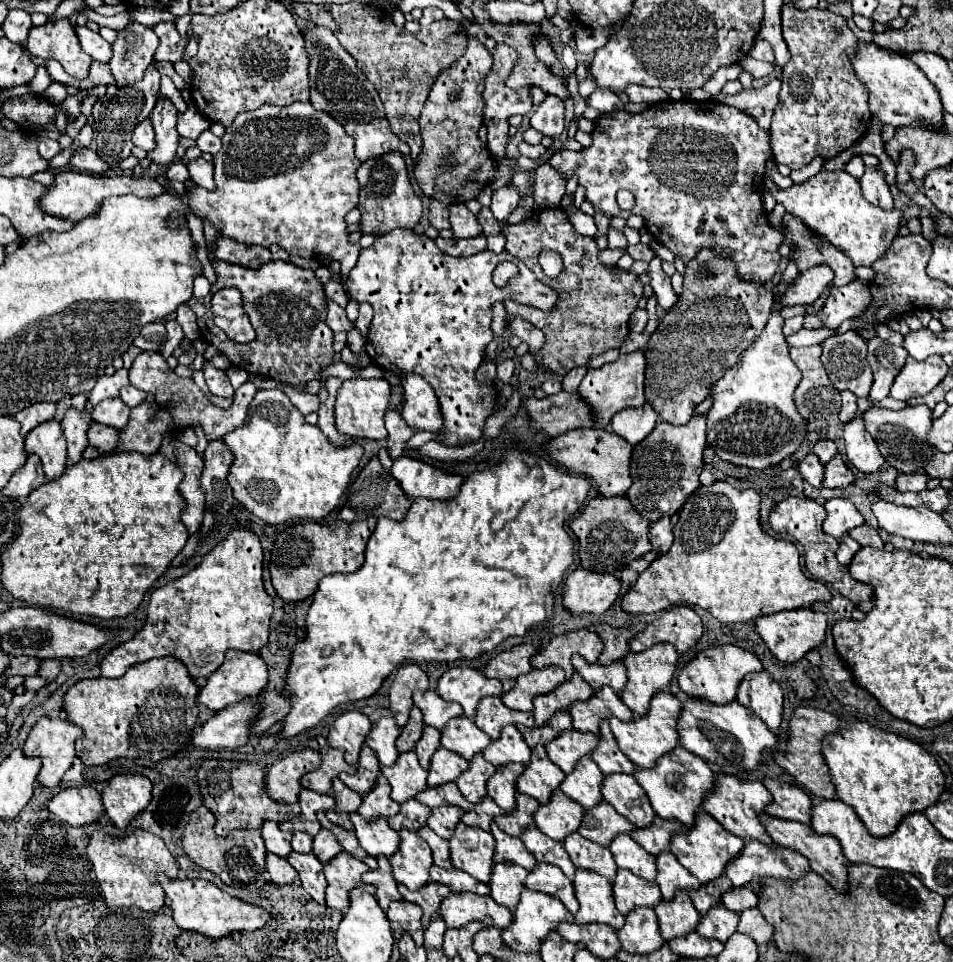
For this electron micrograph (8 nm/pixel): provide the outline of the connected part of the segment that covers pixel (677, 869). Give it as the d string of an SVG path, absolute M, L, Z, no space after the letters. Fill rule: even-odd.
M669 850L657 856L657 868L657 884L665 902L675 898L675 890L697 890L701 886L701 882L697 882L697 878L693 878Z

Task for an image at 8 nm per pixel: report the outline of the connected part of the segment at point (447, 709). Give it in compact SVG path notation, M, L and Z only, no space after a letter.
M417 690L413 694L413 702L417 708L421 708L423 722L437 730L443 730L451 718L463 716L463 710L461 706L457 706L457 702L447 702L433 690L425 690L425 692Z

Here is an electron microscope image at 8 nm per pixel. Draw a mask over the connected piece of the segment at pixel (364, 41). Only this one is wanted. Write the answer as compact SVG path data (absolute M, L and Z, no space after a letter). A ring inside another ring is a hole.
M293 2L289 8L299 18L309 20L315 26L325 26L333 34L337 34L337 40L355 58L359 70L375 84L375 90L377 90L381 102L385 104L385 118L389 120L389 126L391 126L393 134L399 140L403 140L405 144L409 144L411 158L415 160L419 156L421 144L423 144L421 142L421 134L419 134L417 118L421 114L421 108L423 108L423 104L427 100L427 94L429 94L435 78L441 72L445 72L447 68L451 68L465 54L465 46L467 46L467 30L465 30L465 26L455 22L455 20L443 18L439 22L429 24L427 28L421 28L421 32L417 36L413 36L405 28L395 26L393 20L391 20L391 14L385 12L383 8L375 6L375 4L361 4L361 2L347 2L347 4L301 4L301 2Z

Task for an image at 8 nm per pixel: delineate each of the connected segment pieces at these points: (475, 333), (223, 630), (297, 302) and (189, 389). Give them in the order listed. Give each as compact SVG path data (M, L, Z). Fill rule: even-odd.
M399 228L379 236L373 246L361 250L357 266L351 270L345 286L349 290L349 298L353 298L359 304L367 302L373 306L375 314L373 314L373 322L371 322L367 346L365 346L371 362L399 376L419 374L435 390L435 396L439 400L439 408L443 414L443 428L437 434L437 442L451 448L481 440L485 420L493 414L493 408L497 402L495 388L487 384L477 384L477 378L475 378L477 366L481 366L481 362L485 360L485 348L493 340L491 338L493 302L511 298L545 312L553 310L553 306L557 304L557 292L551 286L545 286L541 280L537 280L537 276L521 260L513 258L509 252L493 254L489 250L483 250L467 258L455 258L441 252L437 244L429 240L425 234L419 236L413 230L399 230ZM503 260L517 264L519 274L517 274L517 282L507 284L505 288L497 288L491 282L491 272Z
M233 530L225 542L217 544L201 560L201 564L195 570L191 570L187 576L181 576L151 594L145 626L131 640L113 648L103 658L101 676L121 678L127 672L127 668L131 668L133 664L141 664L151 658L173 656L187 666L189 676L199 684L199 688L205 686L207 678L221 666L227 650L257 652L261 646L267 644L273 600L263 588L261 574L263 574L263 550L261 550L259 538L247 530Z
M271 260L259 270L233 266L227 262L213 262L217 272L217 284L211 286L211 294L205 298L191 298L189 306L197 314L201 336L223 352L231 364L247 370L249 374L261 374L281 380L293 388L303 388L311 380L321 378L321 370L333 362L333 332L325 324L325 292L323 284L315 278L313 270L299 268L291 262ZM221 288L237 288L245 300L245 312L251 316L251 324L257 338L249 344L235 344L221 338L211 314L211 296Z
M141 352L129 370L129 380L135 388L139 388L147 394L147 400L141 406L131 408L129 424L119 432L119 442L113 452L135 450L141 454L155 454L161 446L161 440L167 434L177 436L185 428L195 428L195 424L199 424L203 428L205 438L209 442L221 440L229 430L243 426L249 404L257 392L253 382L245 382L243 386L239 386L235 390L235 400L229 408L225 408L225 410L217 408L213 402L207 400L207 396L199 390L199 386L193 382L193 378L177 376L159 352Z

